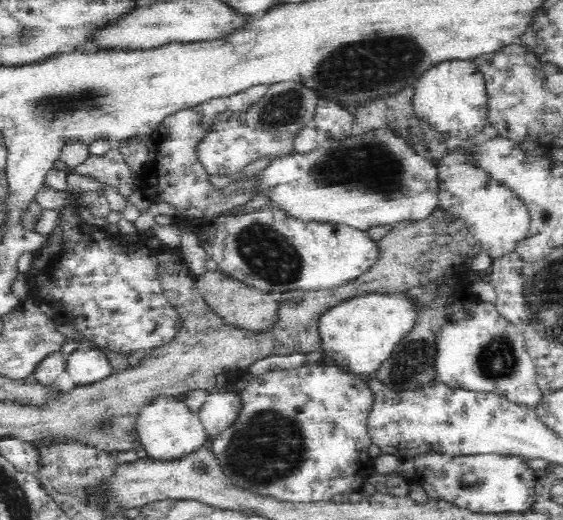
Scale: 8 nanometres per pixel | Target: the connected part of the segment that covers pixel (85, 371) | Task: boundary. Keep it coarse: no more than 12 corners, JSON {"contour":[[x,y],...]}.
{"contour":[[79,347],[66,371],[76,386],[102,381],[113,372],[98,347]]}

